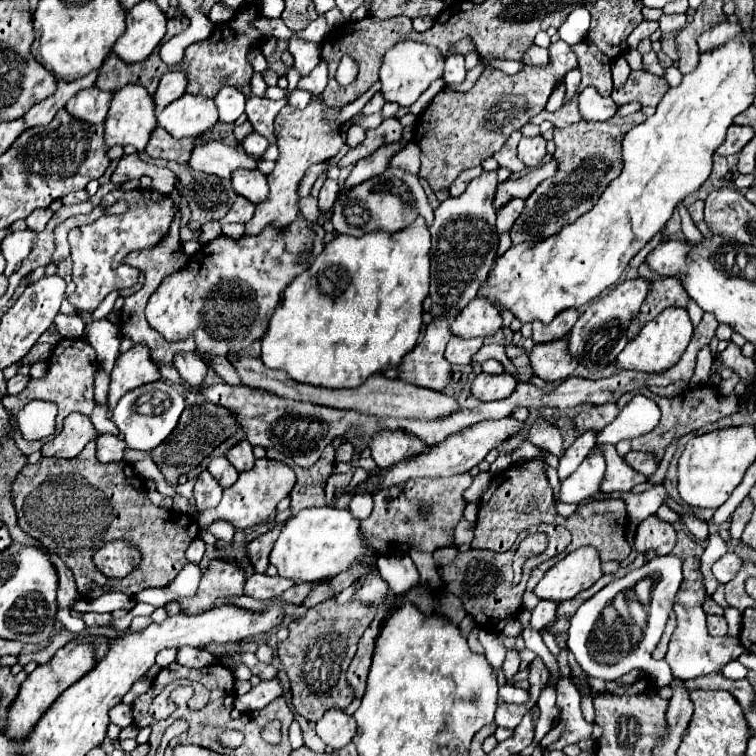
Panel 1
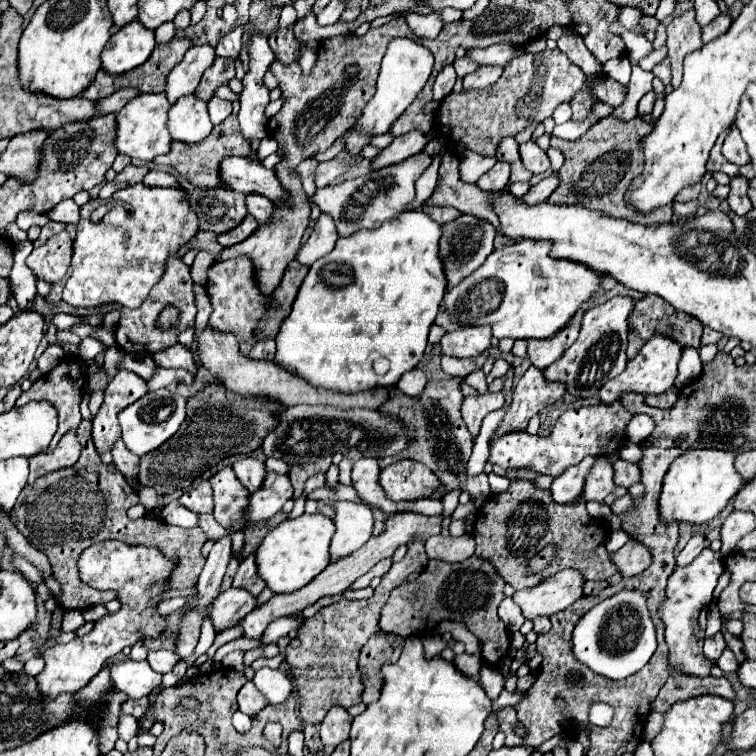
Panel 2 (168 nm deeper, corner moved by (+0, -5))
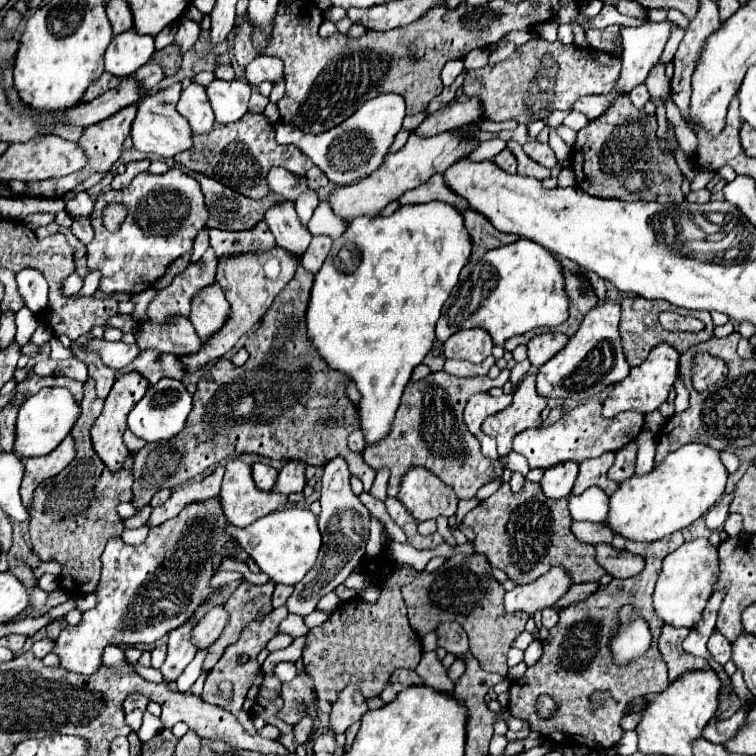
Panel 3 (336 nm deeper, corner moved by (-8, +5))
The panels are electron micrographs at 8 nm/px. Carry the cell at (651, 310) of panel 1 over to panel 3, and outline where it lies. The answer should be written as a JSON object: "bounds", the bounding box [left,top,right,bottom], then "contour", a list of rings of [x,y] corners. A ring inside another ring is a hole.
{"bounds":[620,296,714,366],"contour":[[[632,296],[632,298],[624,298],[622,300],[622,320],[620,320],[620,336],[622,336],[622,348],[624,348],[624,356],[626,356],[626,362],[630,366],[640,366],[646,356],[650,354],[650,350],[662,342],[670,344],[672,348],[676,348],[678,352],[684,352],[688,350],[690,346],[698,344],[698,342],[704,342],[704,340],[710,340],[712,338],[712,330],[714,330],[714,324],[712,324],[712,318],[708,312],[692,312],[692,310],[682,310],[682,308],[676,308],[676,306],[670,306],[668,302],[650,302],[650,300],[644,300],[644,298],[638,298],[638,296]],[[664,310],[670,310],[670,312],[676,312],[676,314],[682,314],[682,316],[694,316],[694,318],[700,318],[706,328],[698,334],[692,334],[692,332],[668,332],[660,326],[658,322],[658,314],[664,312]]]}

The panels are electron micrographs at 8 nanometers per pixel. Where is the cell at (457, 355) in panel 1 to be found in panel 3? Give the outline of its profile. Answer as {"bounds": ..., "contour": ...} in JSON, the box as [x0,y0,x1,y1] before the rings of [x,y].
{"bounds":[444,356,494,378],"contour":[[[488,356],[480,366],[474,366],[472,362],[462,362],[462,360],[446,360],[444,372],[460,378],[474,378],[474,376],[486,376],[492,364],[494,364],[492,356]]]}

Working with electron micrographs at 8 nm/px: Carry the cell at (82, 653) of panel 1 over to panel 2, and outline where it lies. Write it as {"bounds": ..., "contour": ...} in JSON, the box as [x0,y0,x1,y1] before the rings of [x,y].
{"bounds":[36,540,172,698],"contour":[[[104,540],[92,544],[80,554],[78,570],[82,582],[90,584],[92,588],[116,590],[122,608],[116,614],[108,614],[96,620],[94,628],[86,636],[76,638],[68,644],[56,644],[46,650],[46,666],[36,676],[38,690],[46,698],[56,698],[66,692],[78,692],[92,680],[92,676],[96,676],[104,668],[110,656],[122,652],[124,646],[134,646],[138,638],[156,638],[166,628],[164,618],[156,612],[156,604],[158,594],[166,590],[164,582],[172,572],[172,560],[166,560],[162,552],[158,552],[158,548],[132,546],[118,540]]]}

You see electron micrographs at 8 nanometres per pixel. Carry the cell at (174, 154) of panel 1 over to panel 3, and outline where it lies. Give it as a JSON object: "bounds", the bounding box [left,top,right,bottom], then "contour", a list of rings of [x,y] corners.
{"bounds":[174,112,312,200],"contour":[[[246,112],[234,124],[214,122],[208,134],[194,136],[194,148],[176,154],[174,160],[186,166],[188,170],[202,172],[204,176],[214,178],[252,200],[266,198],[272,192],[266,184],[266,176],[274,166],[282,166],[294,176],[306,176],[306,172],[312,168],[310,158],[304,158],[304,154],[296,150],[296,146],[282,146],[274,140],[274,126],[270,126],[264,114],[250,112]]]}

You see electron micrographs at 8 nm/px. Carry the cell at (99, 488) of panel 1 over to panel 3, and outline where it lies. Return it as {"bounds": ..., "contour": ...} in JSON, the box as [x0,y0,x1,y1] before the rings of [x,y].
{"bounds":[30,376,132,596],"contour":[[[88,376],[88,380],[84,382],[82,418],[76,422],[74,430],[70,432],[70,434],[78,436],[78,456],[70,462],[70,466],[66,466],[66,470],[62,470],[62,474],[58,474],[58,478],[54,478],[54,480],[50,478],[42,486],[38,486],[38,490],[34,492],[34,510],[30,510],[32,550],[42,560],[56,560],[56,562],[60,562],[64,566],[62,574],[60,574],[60,586],[70,596],[86,596],[86,594],[94,592],[94,586],[98,584],[100,570],[102,570],[100,554],[104,552],[104,546],[108,544],[110,538],[122,536],[122,532],[124,532],[122,518],[116,514],[116,506],[120,502],[128,502],[130,500],[130,486],[132,486],[130,472],[128,470],[120,470],[118,474],[110,474],[110,470],[106,470],[102,466],[102,460],[94,454],[94,448],[92,448],[92,442],[90,442],[90,428],[96,422],[96,418],[100,416],[102,406],[104,406],[104,400],[96,396],[94,380]]]}

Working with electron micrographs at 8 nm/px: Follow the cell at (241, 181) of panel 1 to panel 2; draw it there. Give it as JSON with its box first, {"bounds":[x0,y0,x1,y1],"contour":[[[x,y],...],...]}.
{"bounds":[246,194,272,224],"contour":[[[246,194],[246,210],[252,214],[260,224],[266,224],[270,220],[272,212],[272,202],[266,200],[262,194]]]}

